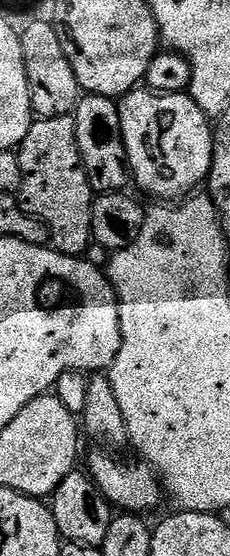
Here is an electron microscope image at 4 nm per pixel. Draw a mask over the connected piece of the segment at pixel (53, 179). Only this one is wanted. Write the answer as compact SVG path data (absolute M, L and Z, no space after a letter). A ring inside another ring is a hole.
M72 115L37 118L20 142L18 154L22 165L22 189L18 196L20 208L46 224L48 238L55 250L63 255L83 256L94 241L94 192L82 165L75 118Z

